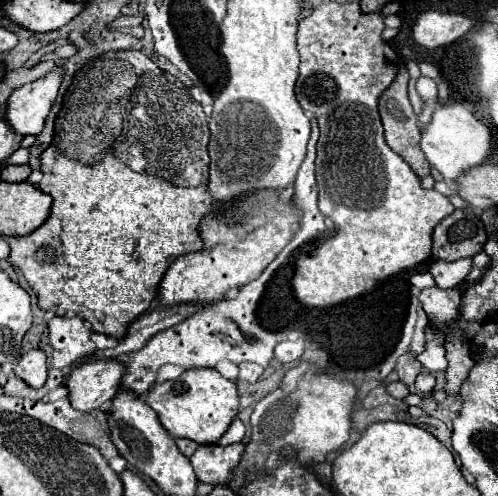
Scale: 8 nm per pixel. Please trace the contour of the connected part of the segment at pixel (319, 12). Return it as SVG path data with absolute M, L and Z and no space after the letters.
M322 4L314 8L298 26L300 76L296 80L296 98L304 110L310 110L320 126L316 182L318 208L332 218L336 234L328 238L314 254L296 260L292 290L306 308L330 308L370 292L378 282L410 270L430 258L432 230L454 212L448 196L420 186L416 172L386 144L378 116L378 96L392 84L398 70L398 56L388 42L380 38L384 20L380 12L362 14L360 4Z

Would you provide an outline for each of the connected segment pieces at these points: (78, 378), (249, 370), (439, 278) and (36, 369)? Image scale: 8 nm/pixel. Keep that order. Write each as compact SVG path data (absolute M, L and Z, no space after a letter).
M94 360L76 366L66 378L70 404L80 412L106 408L114 398L124 368L116 360Z
M244 362L244 364L240 364L238 380L240 380L242 384L252 384L252 382L256 382L256 380L262 376L262 372L264 372L262 366L252 364L252 362Z
M462 258L462 260L456 260L456 262L436 260L430 266L430 274L434 276L436 286L442 288L442 290L458 288L460 284L464 284L470 270L472 270L472 258Z
M36 348L36 350L30 350L24 356L20 356L18 364L14 366L14 374L18 378L22 378L26 384L30 384L32 388L44 386L44 382L48 378L44 350L42 348Z

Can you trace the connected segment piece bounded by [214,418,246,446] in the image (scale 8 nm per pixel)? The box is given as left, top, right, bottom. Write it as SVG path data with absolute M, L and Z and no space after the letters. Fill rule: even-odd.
M236 418L234 424L228 428L228 432L226 432L218 442L214 442L214 444L218 444L218 446L228 446L228 444L234 444L234 442L242 442L244 434L246 434L246 426Z

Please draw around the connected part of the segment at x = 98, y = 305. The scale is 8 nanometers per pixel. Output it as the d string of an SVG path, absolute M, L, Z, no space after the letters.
M140 144L136 148L116 148L116 156L112 156L112 152L108 152L108 156L104 156L104 160L100 160L100 164L76 164L76 160L64 160L64 156L56 156L54 150L44 150L42 152L42 172L44 178L40 180L38 188L46 194L52 196L52 210L50 210L50 218L36 228L34 232L26 234L26 236L14 236L8 238L10 244L10 262L16 264L24 278L28 280L28 284L32 286L32 290L38 294L38 306L42 310L52 310L54 314L62 314L62 316L80 316L84 320L88 320L94 328L94 332L102 332L106 336L124 338L124 332L128 332L128 324L132 324L132 320L136 320L136 316L142 316L156 300L156 292L158 292L158 284L162 280L162 276L166 274L168 266L184 254L190 252L200 252L204 242L200 240L200 222L202 218L210 212L210 196L206 190L208 182L168 182L162 180L162 168L160 172L156 172L156 160L152 160L152 152L148 152L146 144Z

